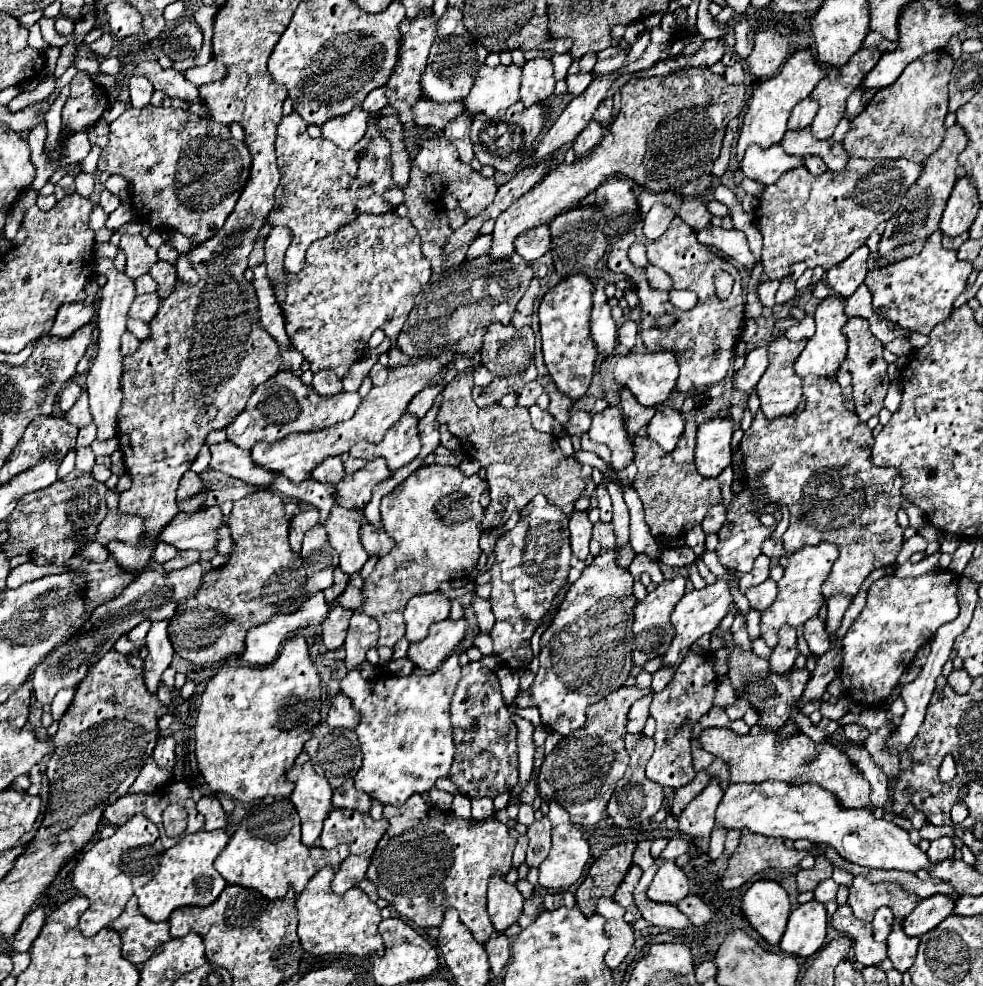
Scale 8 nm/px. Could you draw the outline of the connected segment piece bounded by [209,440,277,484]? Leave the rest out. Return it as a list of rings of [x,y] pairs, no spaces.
[[[221,442],[213,444],[211,448],[211,468],[225,472],[227,476],[239,478],[247,484],[269,484],[277,478],[277,474],[263,470],[261,466],[255,466],[247,450],[241,450],[233,442]]]

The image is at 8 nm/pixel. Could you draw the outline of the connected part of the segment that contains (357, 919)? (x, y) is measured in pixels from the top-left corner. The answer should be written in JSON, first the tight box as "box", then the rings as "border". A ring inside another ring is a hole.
{"box":[295,868,383,958],"border":[[[323,868],[319,870],[301,892],[295,902],[299,914],[299,940],[301,946],[313,956],[325,954],[353,954],[359,958],[369,958],[371,954],[383,952],[383,940],[377,930],[381,922],[381,910],[369,896],[359,890],[351,888],[345,896],[337,896],[331,888],[335,870]]]}

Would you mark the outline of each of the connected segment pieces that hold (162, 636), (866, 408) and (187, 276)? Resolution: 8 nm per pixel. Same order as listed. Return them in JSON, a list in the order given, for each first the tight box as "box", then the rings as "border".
[{"box":[145,622,173,692],"border":[[[153,622],[151,630],[145,638],[147,644],[147,658],[145,658],[145,684],[149,692],[157,692],[157,686],[161,682],[161,674],[169,668],[173,660],[173,646],[167,636],[167,622]]]},{"box":[843,318,889,422],"border":[[[849,318],[843,334],[847,336],[847,370],[853,376],[853,400],[855,400],[855,412],[857,416],[867,422],[871,416],[877,416],[883,410],[883,400],[889,388],[889,376],[887,376],[887,362],[883,360],[883,344],[871,334],[869,324],[863,318]]]},{"box":[177,254,197,284],"border":[[[181,254],[179,260],[177,260],[177,276],[185,284],[195,284],[195,280],[197,280],[197,272],[191,268],[187,254]]]}]

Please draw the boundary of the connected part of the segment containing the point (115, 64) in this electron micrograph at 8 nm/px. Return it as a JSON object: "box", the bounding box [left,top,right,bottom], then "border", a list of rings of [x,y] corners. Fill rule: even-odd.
{"box":[99,57,127,79],"border":[[[109,57],[100,60],[99,66],[102,72],[114,76],[115,79],[118,77],[118,74],[122,68],[123,68],[124,75],[127,74],[126,67],[122,66],[122,64],[120,63],[117,57],[111,57],[111,58]]]}

